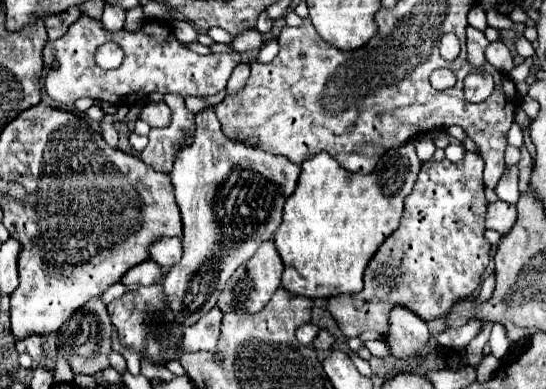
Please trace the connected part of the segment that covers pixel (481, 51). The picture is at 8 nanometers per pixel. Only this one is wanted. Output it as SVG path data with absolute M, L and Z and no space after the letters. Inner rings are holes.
M467 27L467 59L471 65L481 67L483 63L487 63L487 59L485 59L487 45L489 45L489 41L481 31L477 31L475 27Z

